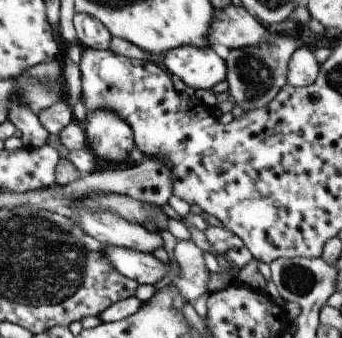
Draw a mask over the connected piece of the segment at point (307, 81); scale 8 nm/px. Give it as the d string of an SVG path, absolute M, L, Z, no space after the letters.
M300 47L294 51L287 66L286 82L290 86L310 86L320 72L321 63L316 60L314 51Z

